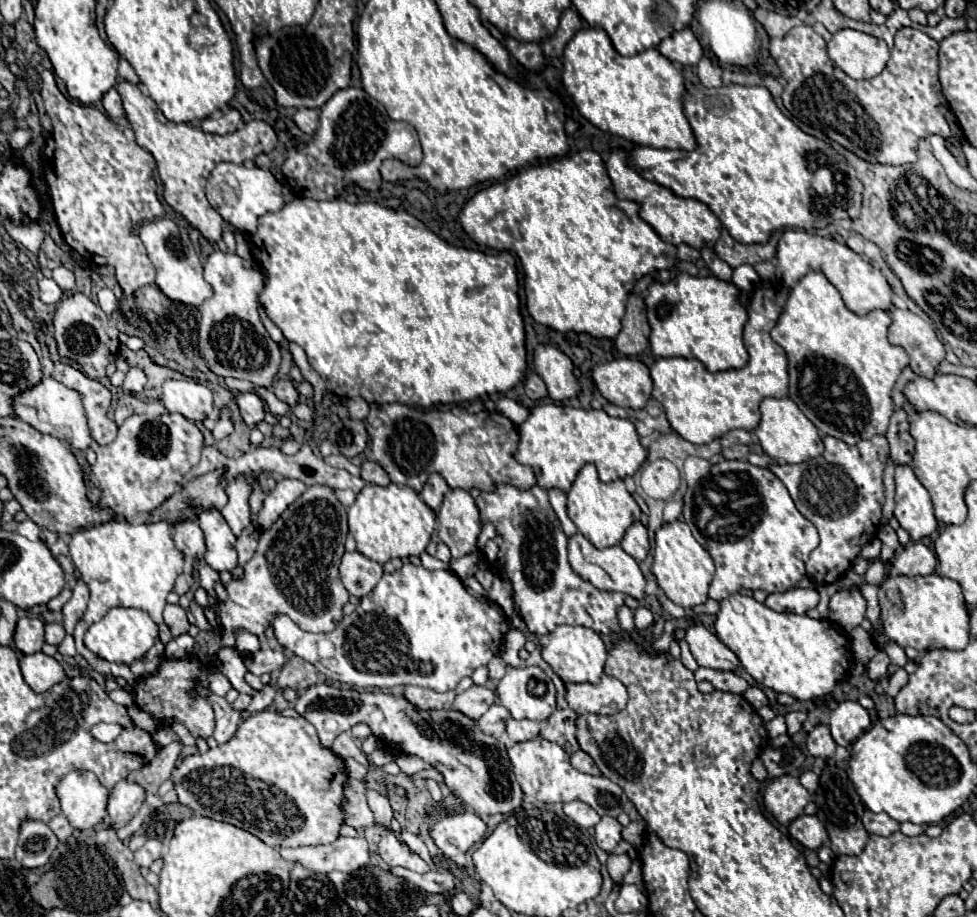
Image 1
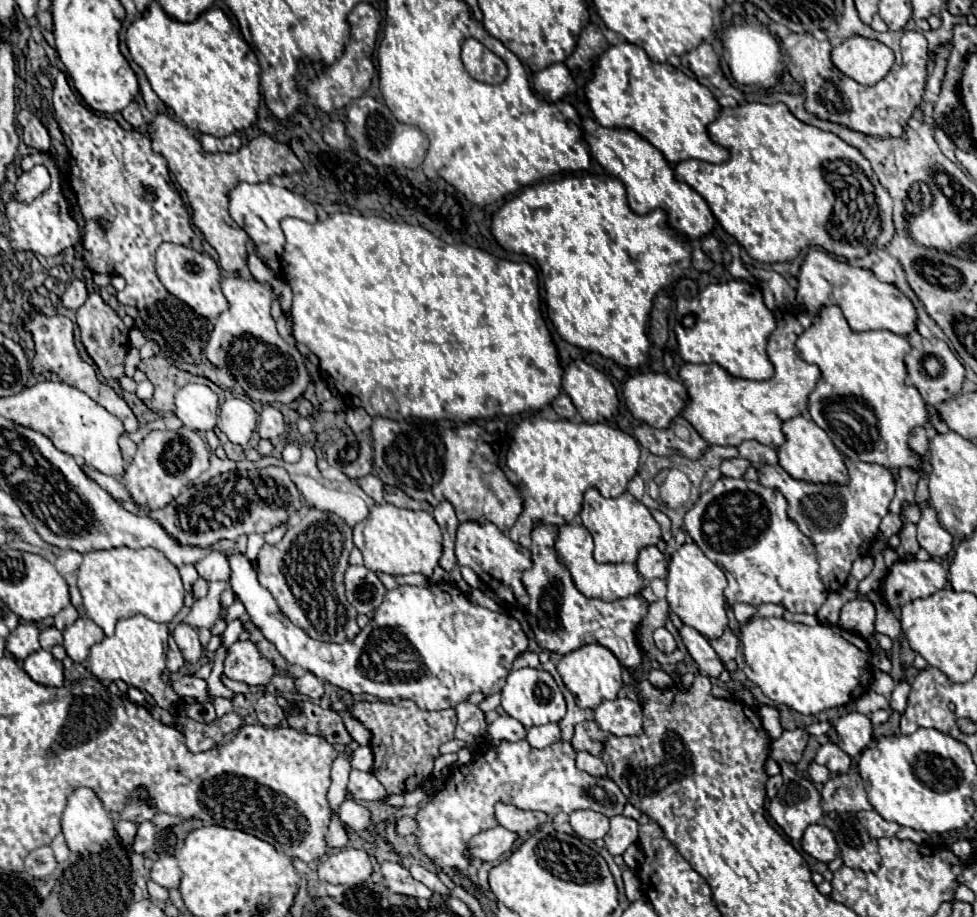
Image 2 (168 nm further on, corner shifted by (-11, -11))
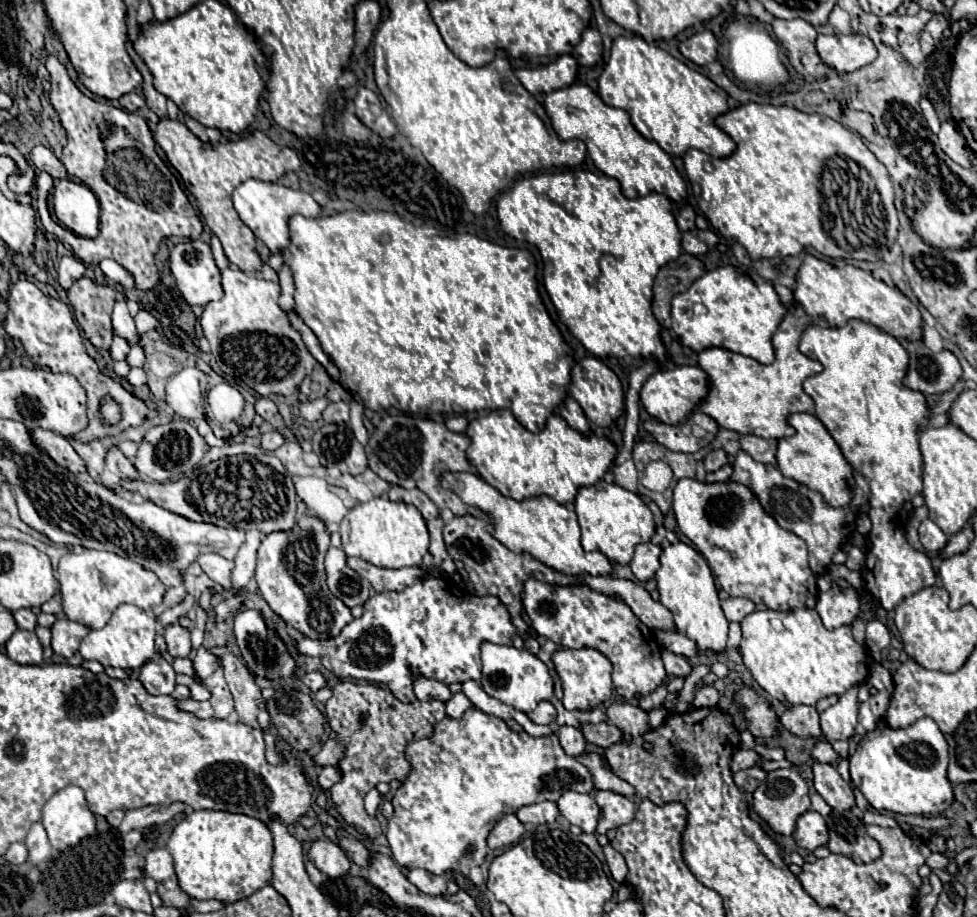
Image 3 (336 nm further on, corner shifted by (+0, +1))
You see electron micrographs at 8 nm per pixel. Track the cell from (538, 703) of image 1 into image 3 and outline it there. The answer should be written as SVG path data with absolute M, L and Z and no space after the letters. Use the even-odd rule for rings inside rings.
M482 642L480 650L482 650L480 686L488 696L526 714L532 712L538 706L538 702L552 698L552 678L546 664L538 660L534 654L530 654L526 648Z

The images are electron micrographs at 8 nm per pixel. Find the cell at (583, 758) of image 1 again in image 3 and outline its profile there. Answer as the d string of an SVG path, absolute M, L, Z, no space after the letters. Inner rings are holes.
M560 726L558 738L560 738L560 746L564 748L564 752L568 756L580 756L586 750L586 740L584 740L584 734L580 732L580 728Z

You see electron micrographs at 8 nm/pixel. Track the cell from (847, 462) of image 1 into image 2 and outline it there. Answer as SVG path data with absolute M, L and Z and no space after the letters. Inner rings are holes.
M845 458L845 466L849 472L849 482L845 482L845 484L813 484L813 482L805 482L805 480L795 480L779 464L763 464L759 468L759 482L767 488L779 490L787 498L791 520L797 522L801 532L813 540L815 550L817 550L817 560L819 560L819 576L821 576L825 590L829 590L829 592L841 590L847 582L851 564L859 556L871 552L873 542L877 540L877 534L879 534L879 524L887 516L889 504L895 496L895 476L891 474L889 468L885 468L881 464L851 460L851 458Z

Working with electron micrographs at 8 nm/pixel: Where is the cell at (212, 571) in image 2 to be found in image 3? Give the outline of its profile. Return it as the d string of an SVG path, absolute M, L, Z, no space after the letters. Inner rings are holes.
M202 554L198 558L202 570L210 576L210 580L214 584L218 584L222 590L232 590L232 568L234 568L234 562L222 558L220 554Z

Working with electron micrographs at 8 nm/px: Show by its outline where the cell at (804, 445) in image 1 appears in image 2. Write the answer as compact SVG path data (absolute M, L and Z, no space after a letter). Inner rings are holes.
M795 416L791 420L785 420L783 434L785 434L785 444L777 448L777 456L779 464L785 468L789 476L805 482L837 482L837 484L847 482L847 468L843 464L843 456L833 446L825 430L821 430L811 418Z

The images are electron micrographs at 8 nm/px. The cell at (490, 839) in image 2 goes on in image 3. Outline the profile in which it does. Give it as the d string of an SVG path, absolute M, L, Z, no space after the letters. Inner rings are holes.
M514 814L504 816L504 818L496 824L496 828L490 832L490 836L488 836L488 846L490 846L492 850L512 846L512 844L516 844L516 842L524 836L524 832L526 832L524 824L522 824Z

